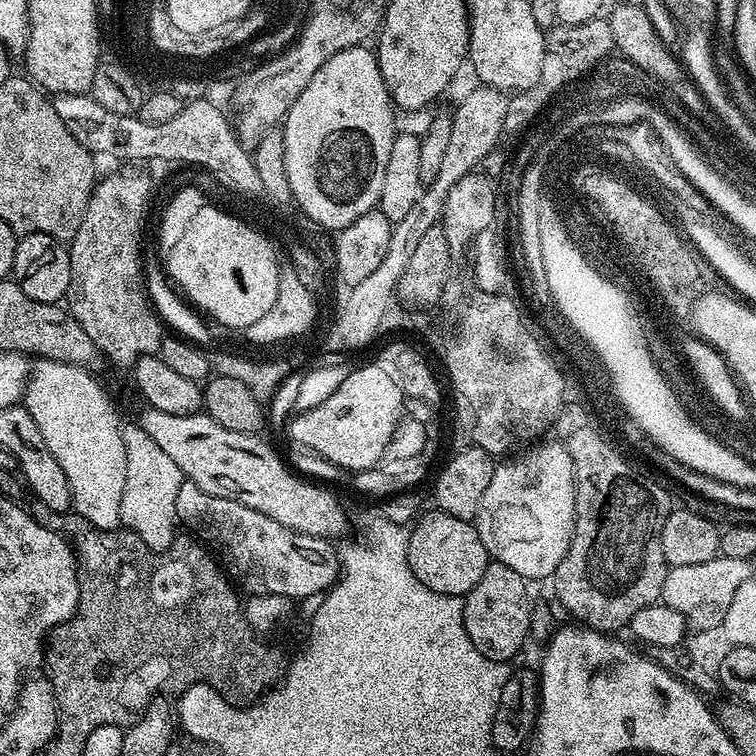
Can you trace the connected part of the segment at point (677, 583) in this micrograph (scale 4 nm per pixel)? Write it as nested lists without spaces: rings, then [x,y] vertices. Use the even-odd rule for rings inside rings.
[[[718,555],[710,562],[698,562],[698,566],[669,567],[662,602],[678,610],[689,629],[697,628],[700,632],[708,632],[711,628],[719,629],[726,618],[726,610],[730,610],[730,602],[734,602],[734,594],[738,594],[738,586],[742,586],[742,582],[754,574],[751,566],[749,561],[742,558]]]

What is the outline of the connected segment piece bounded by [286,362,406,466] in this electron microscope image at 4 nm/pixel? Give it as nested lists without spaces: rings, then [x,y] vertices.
[[[372,362],[366,364],[365,368],[353,367],[349,377],[326,402],[314,409],[297,411],[287,425],[288,436],[292,440],[306,438],[307,444],[322,446],[326,455],[336,456],[335,462],[340,466],[346,462],[375,464],[399,424],[406,397],[378,366]]]

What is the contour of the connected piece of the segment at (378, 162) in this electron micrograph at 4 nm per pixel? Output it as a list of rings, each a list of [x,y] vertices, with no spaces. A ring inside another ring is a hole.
[[[357,46],[347,48],[334,58],[322,62],[318,66],[317,74],[318,92],[310,90],[298,94],[294,106],[290,106],[288,116],[294,124],[285,127],[285,170],[289,179],[290,190],[295,207],[301,213],[313,219],[325,230],[339,230],[350,226],[354,218],[373,211],[379,205],[382,194],[382,178],[386,178],[386,162],[390,158],[390,146],[394,146],[394,138],[398,134],[396,128],[397,109],[388,93],[386,82],[382,78],[382,70],[376,61],[376,53],[371,47]],[[312,96],[312,98],[311,98]],[[338,132],[338,134],[334,134]],[[342,134],[346,134],[346,150],[352,154],[342,154],[342,158],[352,160],[338,160],[342,164],[336,174],[342,176],[340,188],[340,202],[330,200],[330,194],[324,196],[322,190],[300,190],[300,146],[314,146],[314,156],[322,154],[320,150],[342,142]],[[304,142],[304,144],[300,144]]]

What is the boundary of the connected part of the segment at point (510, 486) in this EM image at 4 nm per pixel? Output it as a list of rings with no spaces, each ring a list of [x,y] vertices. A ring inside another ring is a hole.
[[[559,442],[544,443],[533,443],[517,451],[511,458],[501,459],[497,463],[490,478],[490,486],[486,486],[486,494],[482,494],[482,506],[478,506],[474,521],[482,538],[482,546],[486,546],[489,557],[495,563],[510,566],[510,570],[518,570],[518,574],[522,574],[529,582],[547,581],[555,573],[556,565],[562,562],[570,546],[576,521],[576,479],[570,454]],[[512,504],[518,504],[520,510],[522,506],[536,506],[536,516],[540,516],[540,512],[546,512],[550,516],[550,526],[536,526],[540,534],[536,536],[536,542],[540,542],[540,558],[526,558],[526,550],[522,546],[514,546],[514,542],[508,540],[506,510]]]

